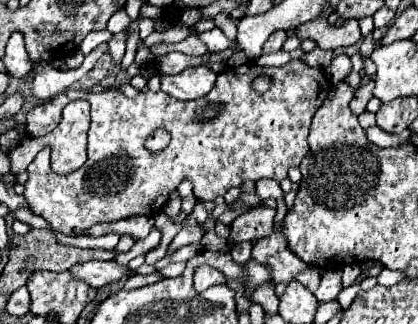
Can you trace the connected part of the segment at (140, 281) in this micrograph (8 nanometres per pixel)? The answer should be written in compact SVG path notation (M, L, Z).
M153 273L153 275L131 275L129 279L127 279L127 283L123 285L123 289L137 289L137 287L145 287L145 285L151 285L151 283L155 283L155 281L159 281L161 279L161 275L159 273Z

